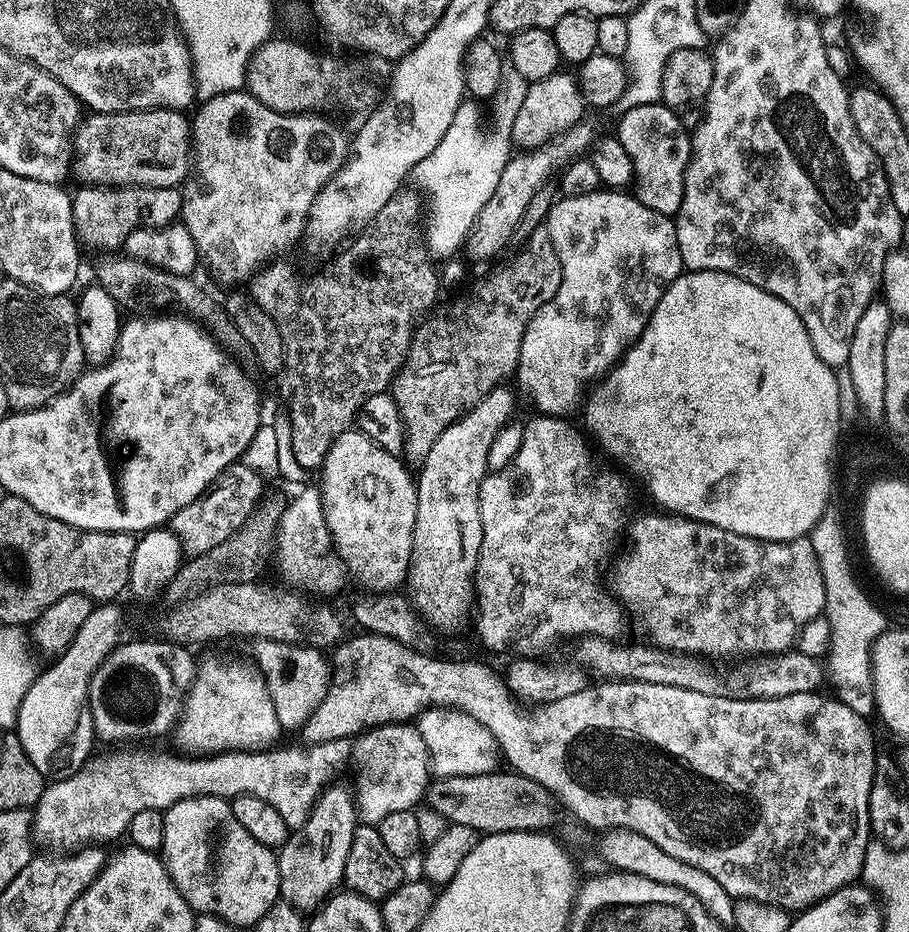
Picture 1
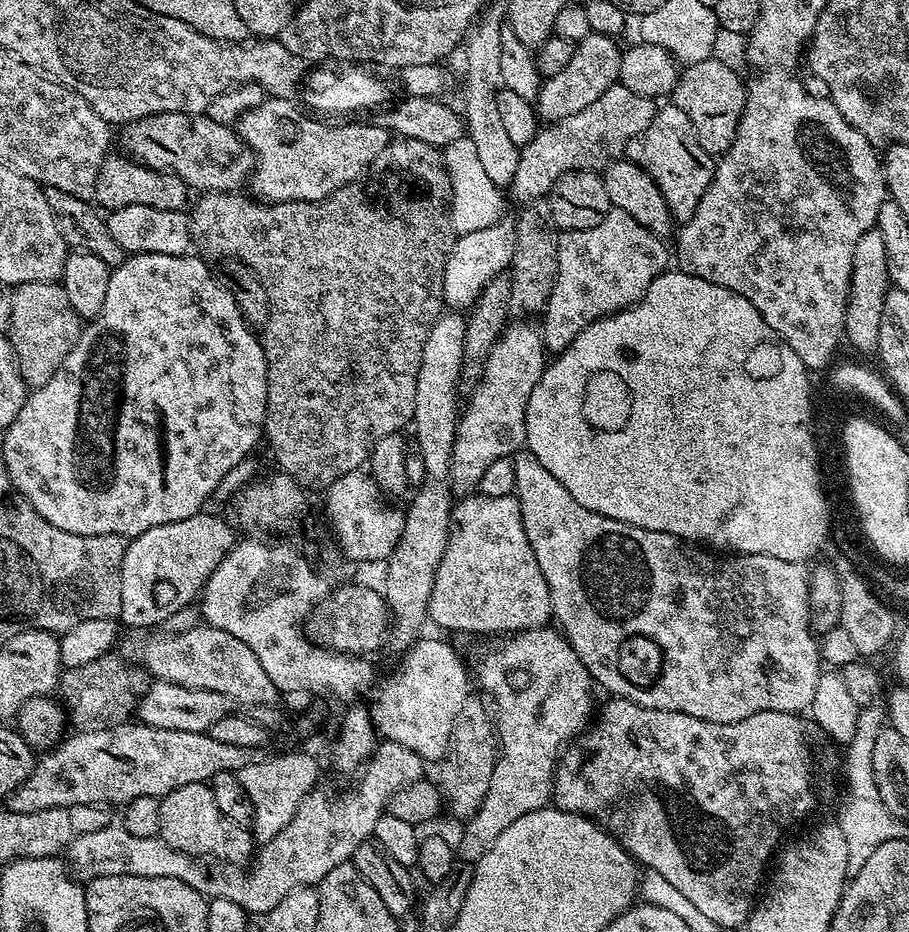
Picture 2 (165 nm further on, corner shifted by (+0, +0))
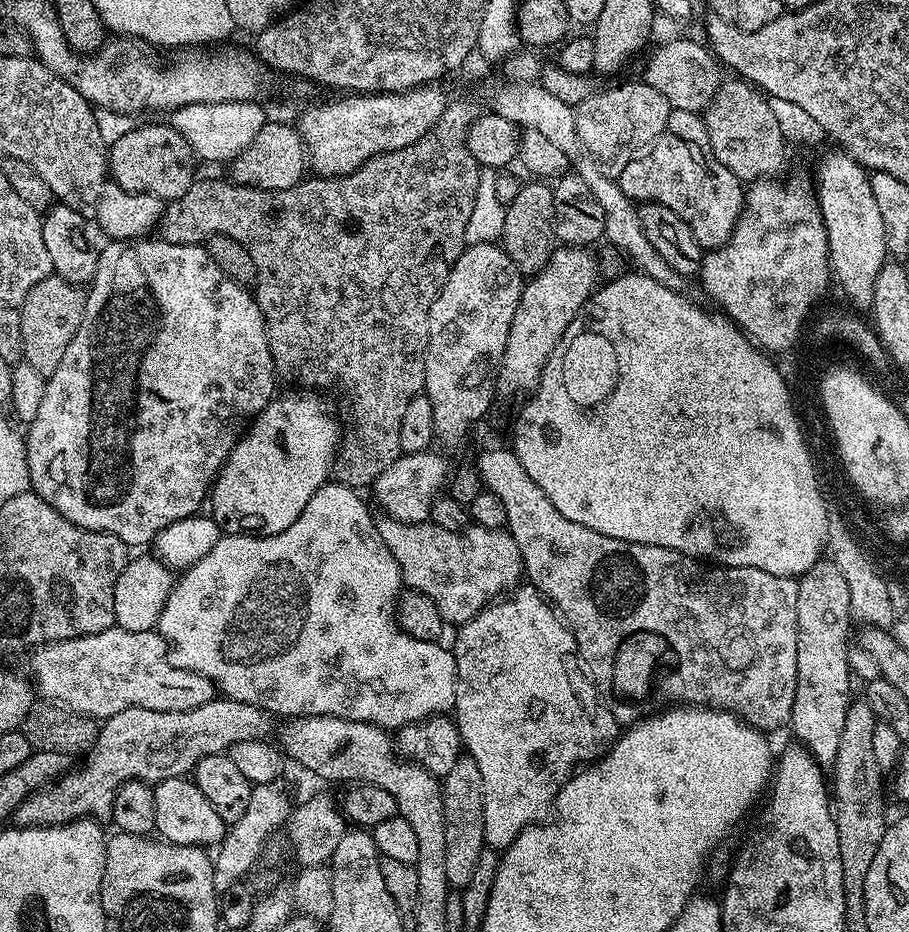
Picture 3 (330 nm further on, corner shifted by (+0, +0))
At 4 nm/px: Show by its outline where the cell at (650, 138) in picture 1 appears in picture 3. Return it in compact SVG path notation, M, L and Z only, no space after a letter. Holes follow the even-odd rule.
M674 108L662 134L647 152L628 163L618 183L634 202L661 204L678 214L705 250L724 247L744 212L745 185L714 158L706 126L695 112Z

